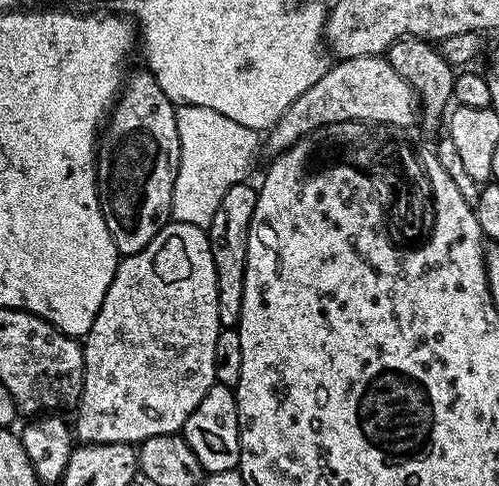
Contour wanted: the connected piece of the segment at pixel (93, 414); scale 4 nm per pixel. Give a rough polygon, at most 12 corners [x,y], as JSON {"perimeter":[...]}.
{"perimeter":[[173,221],[82,344],[83,445],[181,433],[216,382],[216,266]]}

